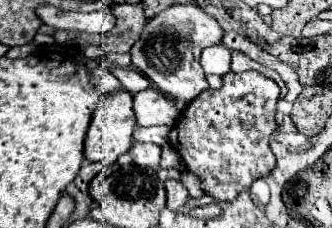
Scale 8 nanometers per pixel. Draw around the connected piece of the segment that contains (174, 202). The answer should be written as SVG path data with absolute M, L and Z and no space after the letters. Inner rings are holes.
M175 178L165 180L165 190L167 190L167 208L173 210L173 212L177 212L189 198L183 184L179 180L175 180Z

